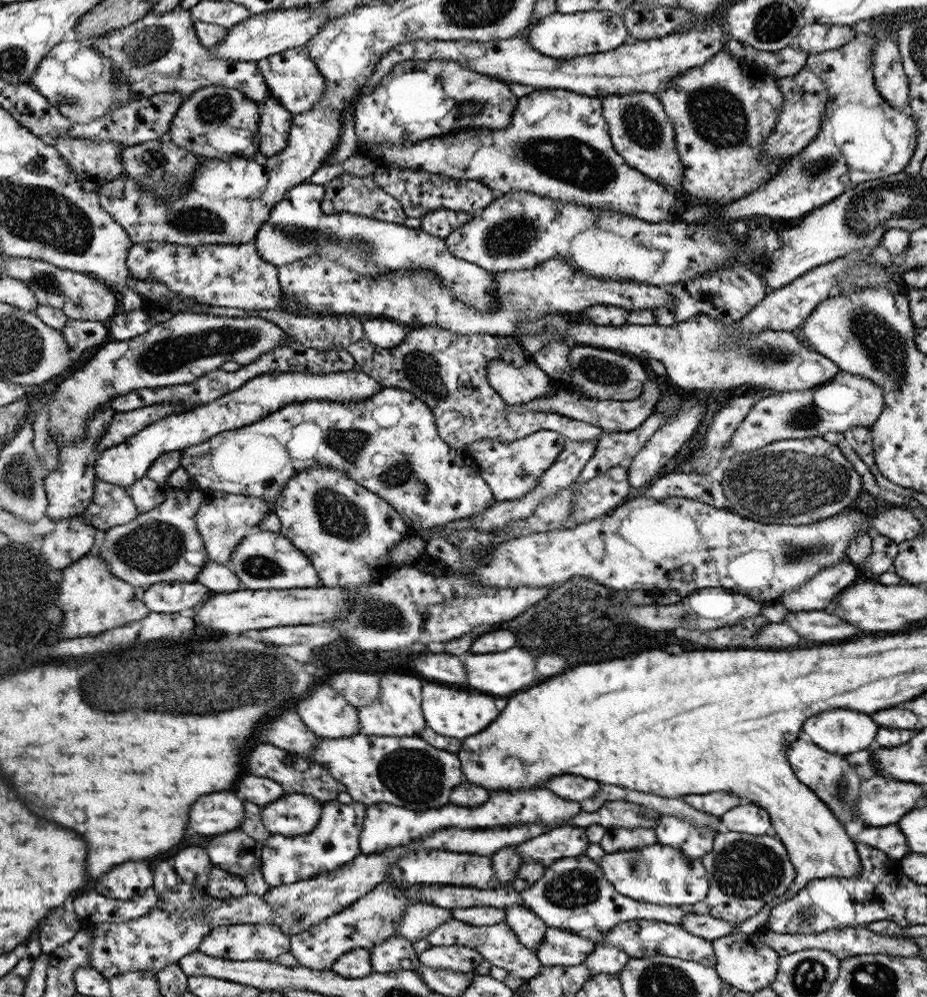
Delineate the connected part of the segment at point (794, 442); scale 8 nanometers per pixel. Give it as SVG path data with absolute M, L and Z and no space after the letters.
M823 437L778 440L760 450L736 454L736 457L732 456L729 459L720 483L722 483L722 492L726 493L729 504L727 510L730 512L759 523L788 523L792 526L835 517L844 508L855 505L855 501L862 493L862 481L854 465L844 457L840 447Z

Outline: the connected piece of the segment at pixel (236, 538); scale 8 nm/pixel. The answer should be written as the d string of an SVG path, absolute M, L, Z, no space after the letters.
M206 489L206 506L202 506L202 514L198 514L198 530L202 530L202 538L206 538L206 546L210 546L210 561L228 565L237 546L241 544L246 528L256 527L268 512L268 504L262 497L251 497L241 494L230 494L224 491Z

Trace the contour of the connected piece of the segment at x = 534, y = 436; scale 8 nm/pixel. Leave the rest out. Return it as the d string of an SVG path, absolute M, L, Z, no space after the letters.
M538 430L512 441L482 439L469 445L468 452L478 465L480 476L492 489L495 500L513 501L520 499L538 485L540 477L554 464L567 441L563 434L555 430Z

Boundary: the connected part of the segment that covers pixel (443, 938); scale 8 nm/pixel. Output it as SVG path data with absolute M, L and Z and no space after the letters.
M452 917L452 919L448 919L435 931L428 934L426 940L428 940L430 947L434 945L458 945L476 949L476 951L480 952L483 959L492 963L492 966L496 965L504 968L508 973L514 974L514 976L518 976L522 980L530 980L530 978L538 976L543 966L535 951L526 947L526 945L522 945L520 939L516 937L516 933L505 922L494 926L476 927L467 925L461 920Z

